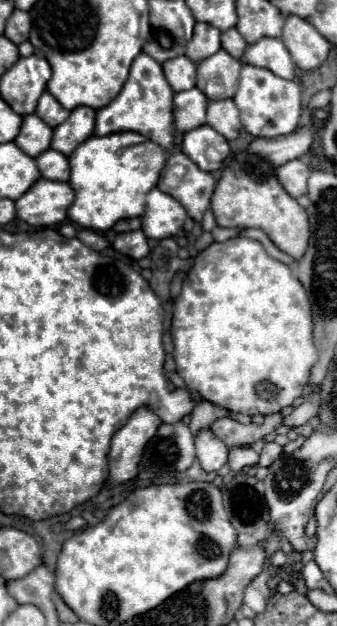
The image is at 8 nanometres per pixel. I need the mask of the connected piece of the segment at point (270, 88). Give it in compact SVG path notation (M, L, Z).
M242 65L240 85L234 95L234 103L240 111L244 129L254 137L278 137L288 135L298 127L300 119L300 85L274 75L268 69Z

